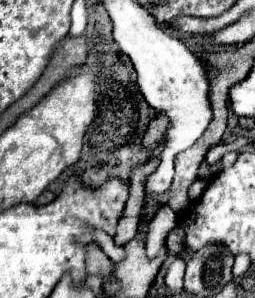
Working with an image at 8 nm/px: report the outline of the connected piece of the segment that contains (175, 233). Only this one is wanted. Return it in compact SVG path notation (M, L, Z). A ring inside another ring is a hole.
M174 228L170 234L168 234L168 238L166 238L166 246L168 246L168 250L170 252L174 252L176 256L182 252L182 248L184 248L184 244L182 244L182 230L180 228Z

